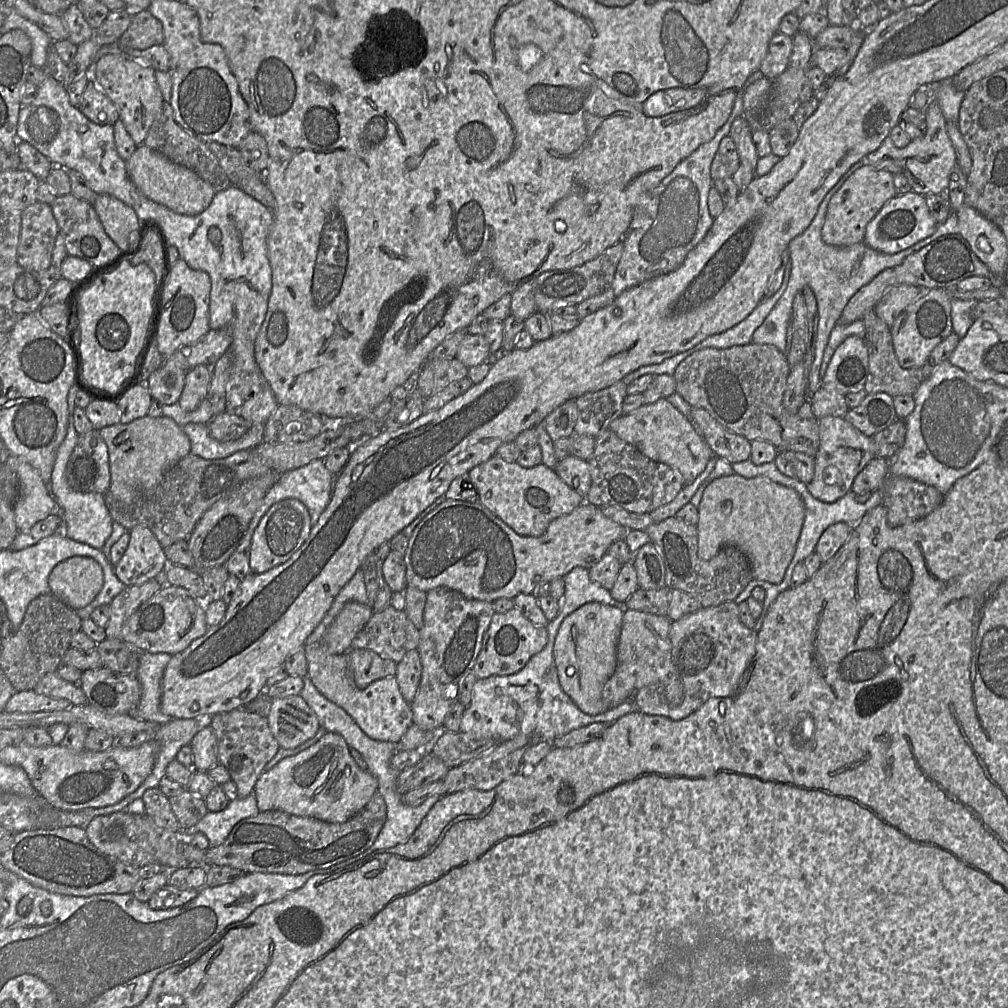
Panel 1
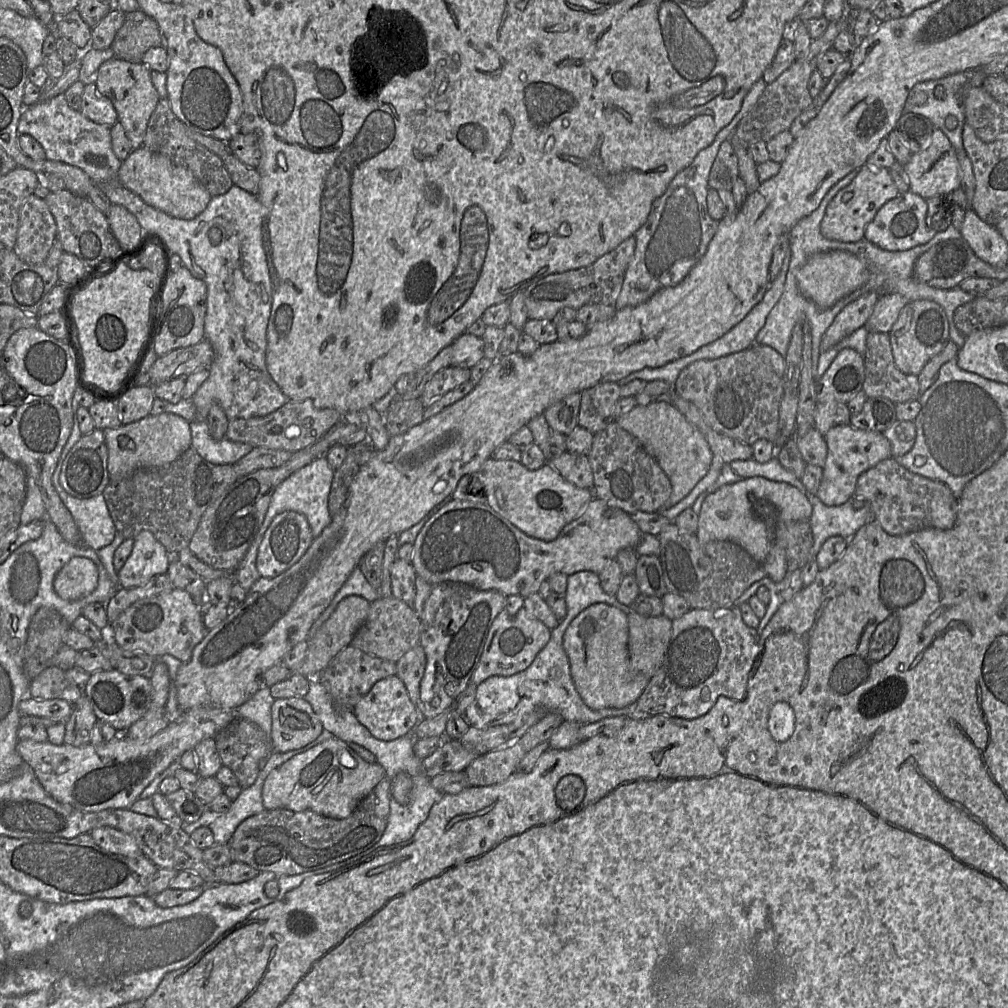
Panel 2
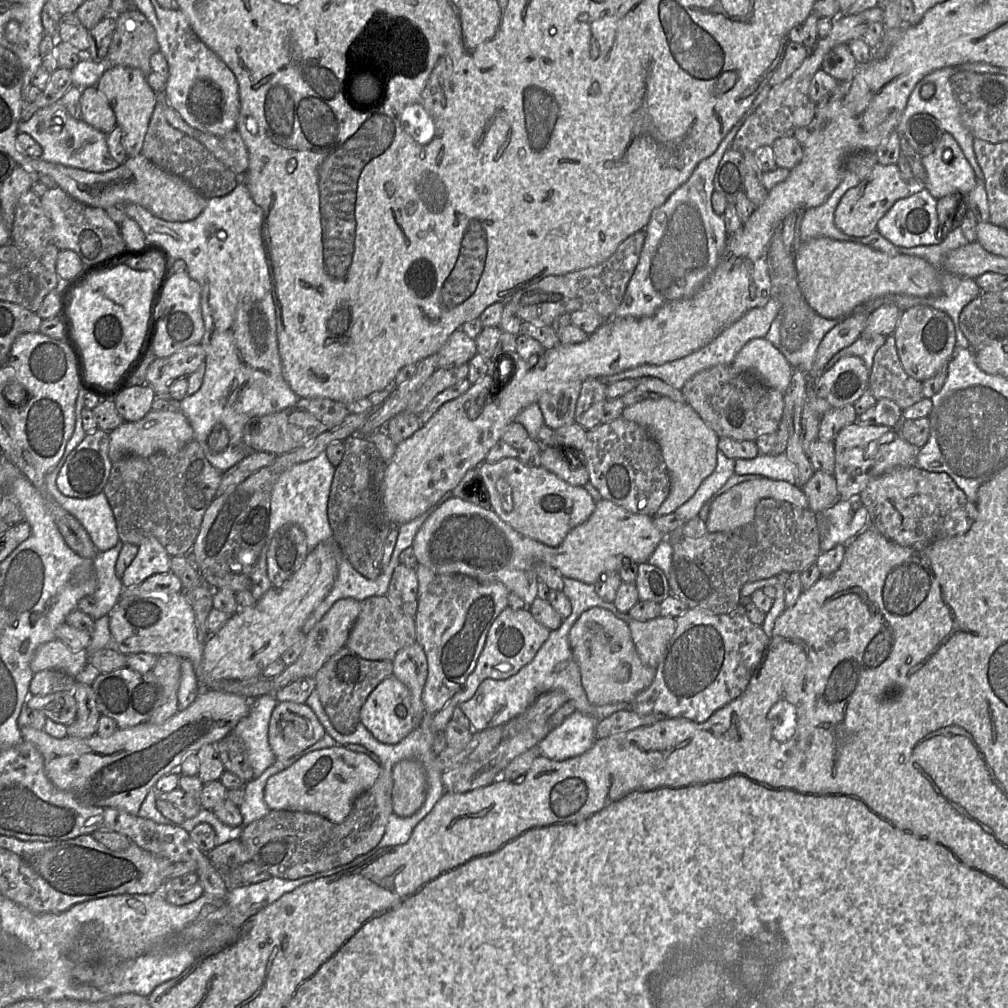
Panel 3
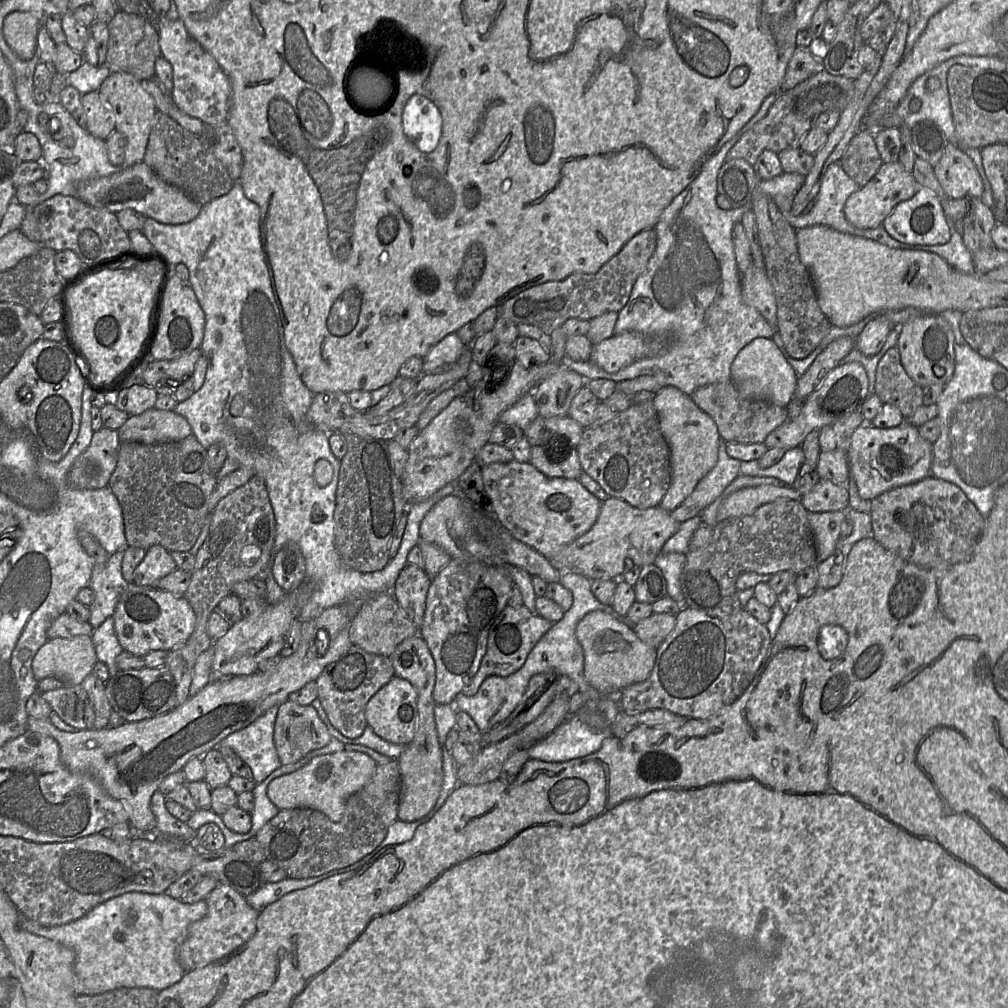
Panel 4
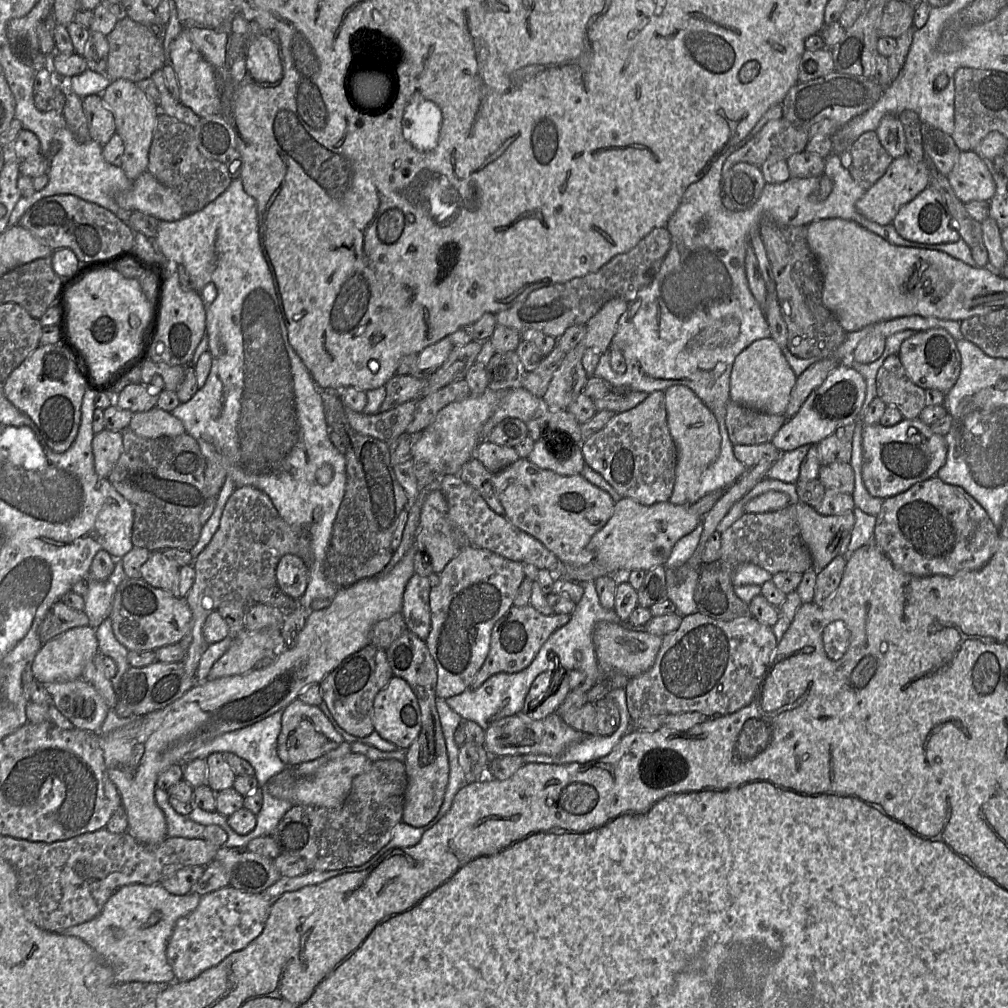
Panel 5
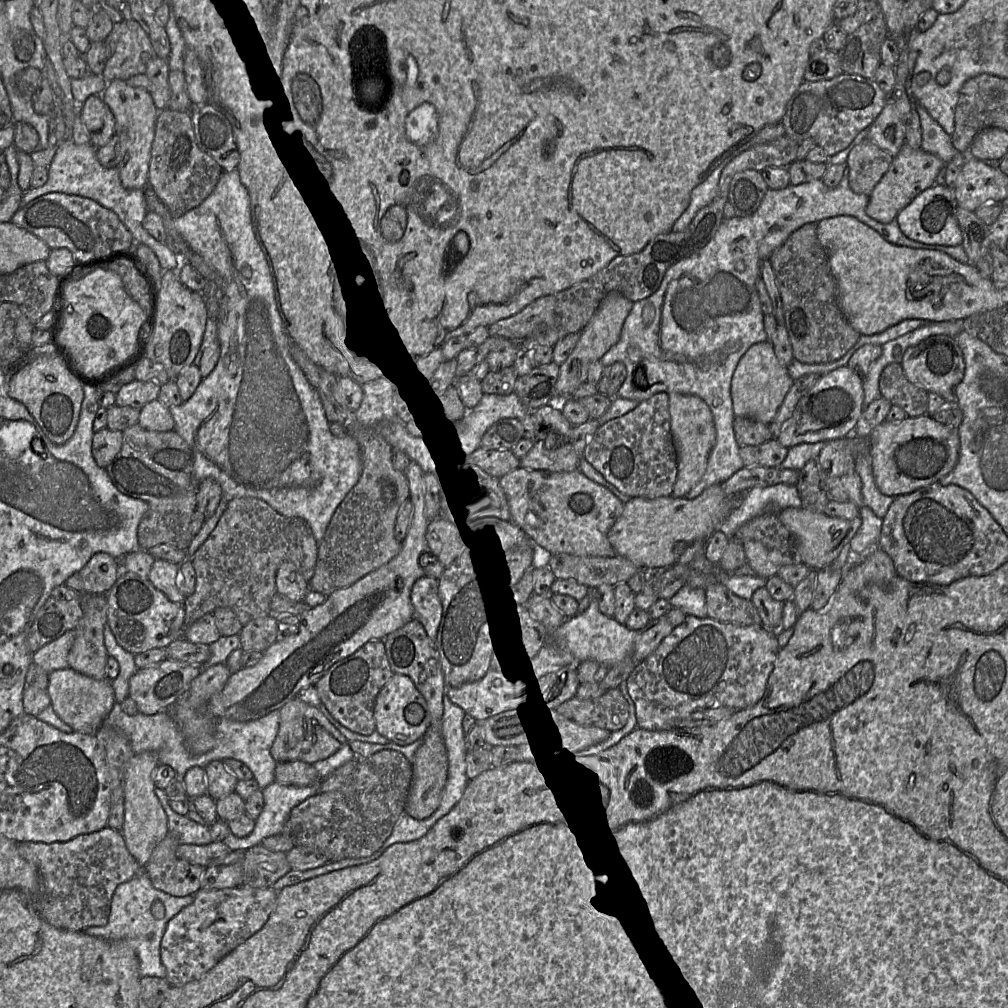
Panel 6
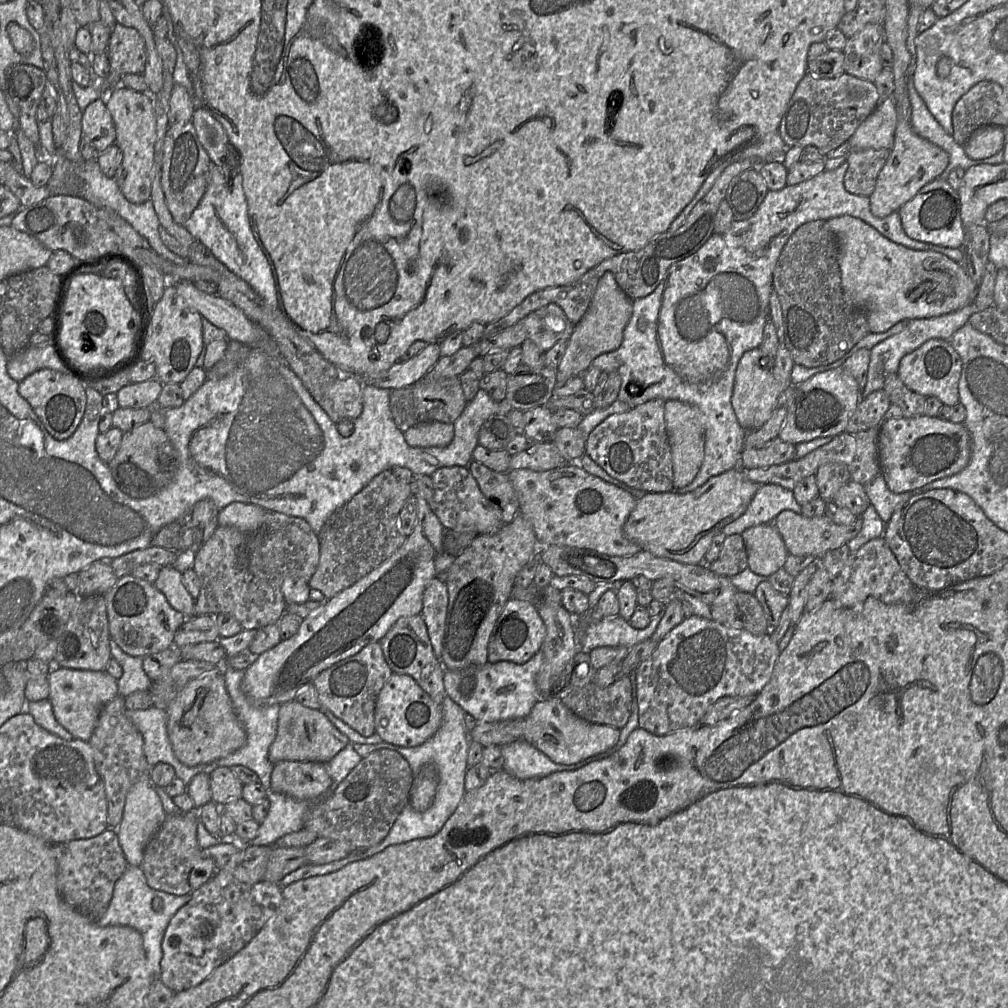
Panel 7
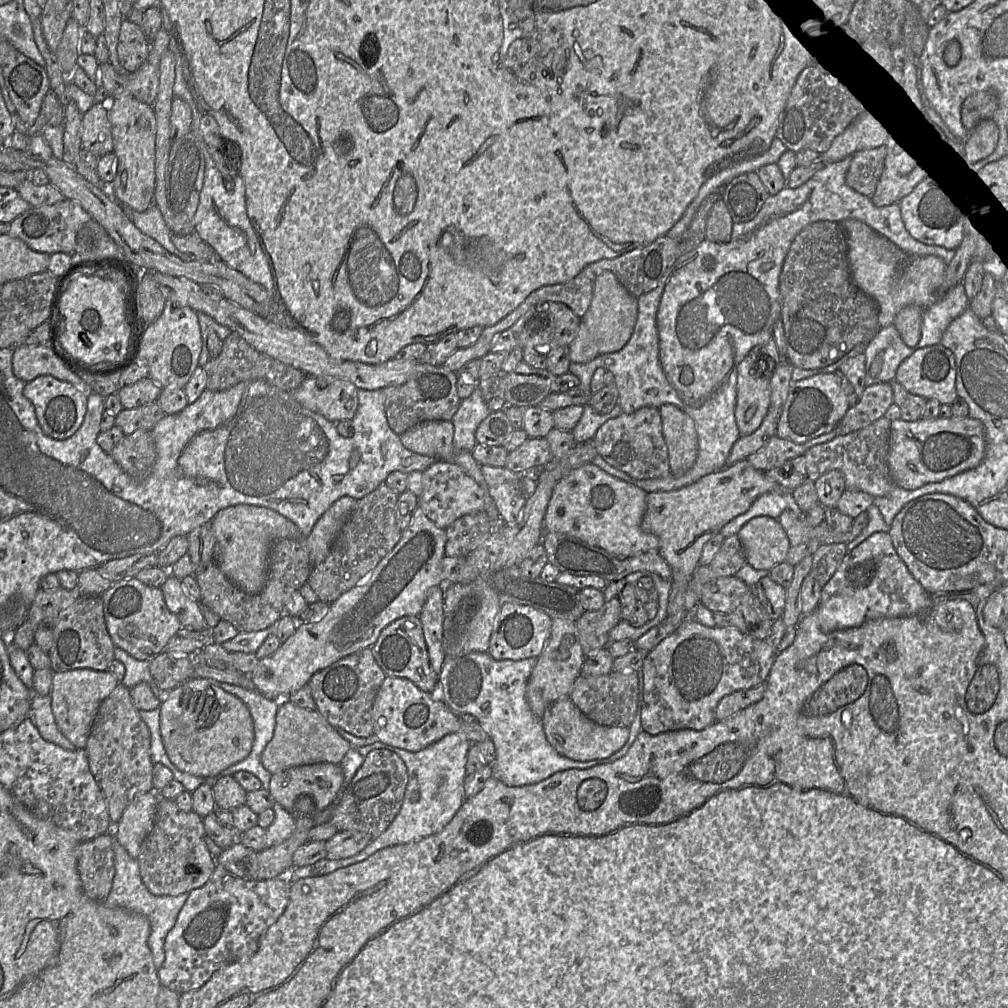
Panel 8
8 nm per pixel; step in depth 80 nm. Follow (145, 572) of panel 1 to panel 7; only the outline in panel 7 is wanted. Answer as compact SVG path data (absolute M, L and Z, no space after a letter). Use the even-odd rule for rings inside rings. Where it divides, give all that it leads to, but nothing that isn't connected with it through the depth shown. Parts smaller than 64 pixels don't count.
M162 566L154 586L165 595L174 609L186 618L193 616L195 599L187 591L181 572L173 566Z

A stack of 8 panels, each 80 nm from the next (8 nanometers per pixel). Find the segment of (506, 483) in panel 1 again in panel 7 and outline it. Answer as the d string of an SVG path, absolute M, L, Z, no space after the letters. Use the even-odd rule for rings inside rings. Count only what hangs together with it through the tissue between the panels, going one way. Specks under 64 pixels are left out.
M578 462L546 471L511 470L508 478L517 495L519 513L530 523L540 545L583 548L609 556L631 556L642 551L639 545L628 540L623 533L623 526L637 500L618 486L589 474Z

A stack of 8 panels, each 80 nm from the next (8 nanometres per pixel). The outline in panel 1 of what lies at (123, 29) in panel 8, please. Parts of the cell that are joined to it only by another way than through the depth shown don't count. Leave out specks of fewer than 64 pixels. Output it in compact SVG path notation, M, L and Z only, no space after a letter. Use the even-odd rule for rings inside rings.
M148 10L133 12L128 29L119 38L121 50L145 50L163 44L164 33L161 22Z

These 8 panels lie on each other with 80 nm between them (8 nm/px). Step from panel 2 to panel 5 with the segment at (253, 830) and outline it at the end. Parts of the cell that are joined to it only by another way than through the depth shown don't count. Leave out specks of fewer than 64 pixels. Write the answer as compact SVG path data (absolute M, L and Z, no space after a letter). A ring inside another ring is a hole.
M381 759L373 761L363 773L354 778L350 792L340 808L330 809L315 805L294 805L284 814L276 828L270 834L270 837L278 845L281 854L288 854L302 858L307 864L308 871L330 871L349 866L361 866L373 858L390 841L394 826L402 821L406 787L407 774L404 763L396 759Z

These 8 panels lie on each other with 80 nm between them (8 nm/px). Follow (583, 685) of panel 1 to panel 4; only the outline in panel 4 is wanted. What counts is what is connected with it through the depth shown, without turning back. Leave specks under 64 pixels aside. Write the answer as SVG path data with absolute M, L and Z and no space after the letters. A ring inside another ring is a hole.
M600 610L587 613L577 624L576 637L584 653L584 677L589 685L601 696L617 695L626 687L646 680L654 668L657 649L639 639L633 630L634 625L629 625Z

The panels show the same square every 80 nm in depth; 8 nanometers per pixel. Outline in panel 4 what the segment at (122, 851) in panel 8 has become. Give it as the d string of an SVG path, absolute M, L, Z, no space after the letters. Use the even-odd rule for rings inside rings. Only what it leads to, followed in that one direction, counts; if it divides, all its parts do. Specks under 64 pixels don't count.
M133 891L106 900L85 916L67 924L42 926L20 914L18 926L73 950L77 995L134 987L161 991L185 975L186 971L178 960L178 949L188 935L189 926L202 919L207 911L206 900L189 904L167 893Z

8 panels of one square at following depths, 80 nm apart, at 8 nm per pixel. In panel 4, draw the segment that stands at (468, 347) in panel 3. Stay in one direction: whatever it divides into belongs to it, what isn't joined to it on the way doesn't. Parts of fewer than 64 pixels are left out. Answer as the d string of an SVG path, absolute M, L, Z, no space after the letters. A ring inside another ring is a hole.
M456 332L448 334L436 345L434 345L429 350L429 352L422 358L421 375L432 374L442 371L449 365L453 364L460 357L466 347L471 348L471 345L466 345L464 342L462 342Z

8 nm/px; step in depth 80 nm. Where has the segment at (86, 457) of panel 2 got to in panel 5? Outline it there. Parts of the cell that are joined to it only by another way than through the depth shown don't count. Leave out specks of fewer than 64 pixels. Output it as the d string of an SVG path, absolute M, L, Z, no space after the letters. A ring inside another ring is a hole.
M104 429L94 435L92 452L94 469L101 478L107 478L123 451L123 439L120 431Z

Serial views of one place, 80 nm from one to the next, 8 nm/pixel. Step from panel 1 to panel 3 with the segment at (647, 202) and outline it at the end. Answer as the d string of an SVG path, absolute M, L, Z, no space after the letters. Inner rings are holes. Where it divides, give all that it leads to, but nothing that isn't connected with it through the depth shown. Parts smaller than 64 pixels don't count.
M765 86L745 116L724 137L717 150L697 165L691 177L675 190L663 205L653 210L644 229L646 238L639 262L623 300L614 313L615 317L651 316L668 302L693 296L714 271L728 242L724 215L715 213L711 203L715 191L715 173L745 118L766 99L770 87Z

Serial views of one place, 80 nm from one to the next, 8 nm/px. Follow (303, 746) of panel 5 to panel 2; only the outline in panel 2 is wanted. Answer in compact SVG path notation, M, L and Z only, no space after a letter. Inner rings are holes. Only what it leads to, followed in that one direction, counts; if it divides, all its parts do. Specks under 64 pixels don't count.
M304 698L275 699L271 708L271 742L276 752L300 749L323 731L322 723Z

